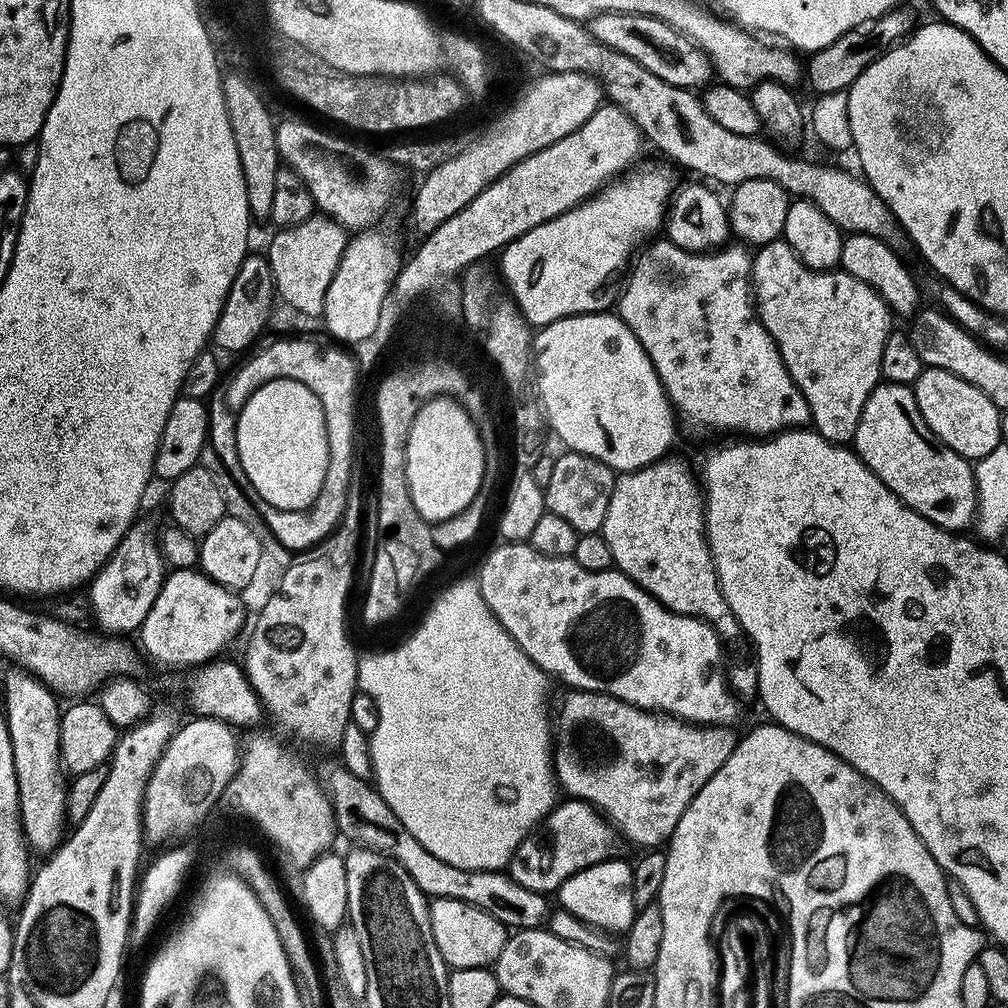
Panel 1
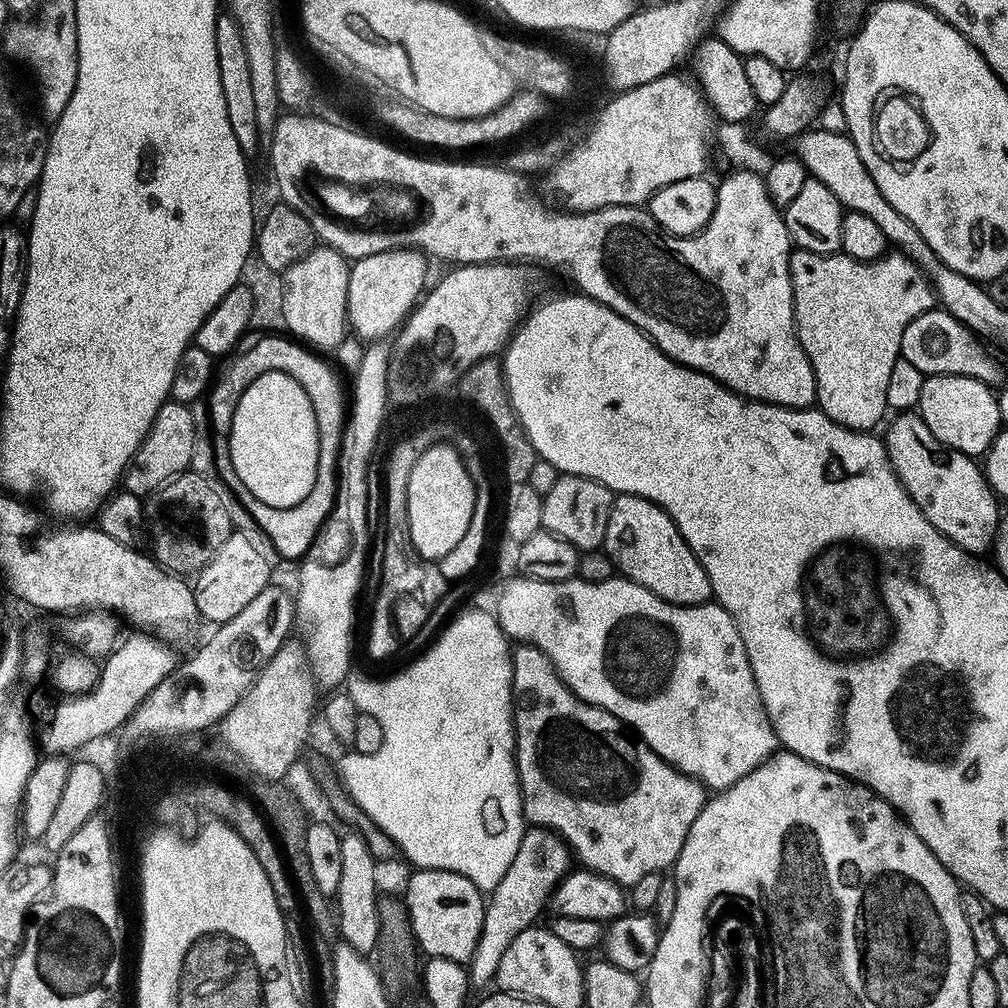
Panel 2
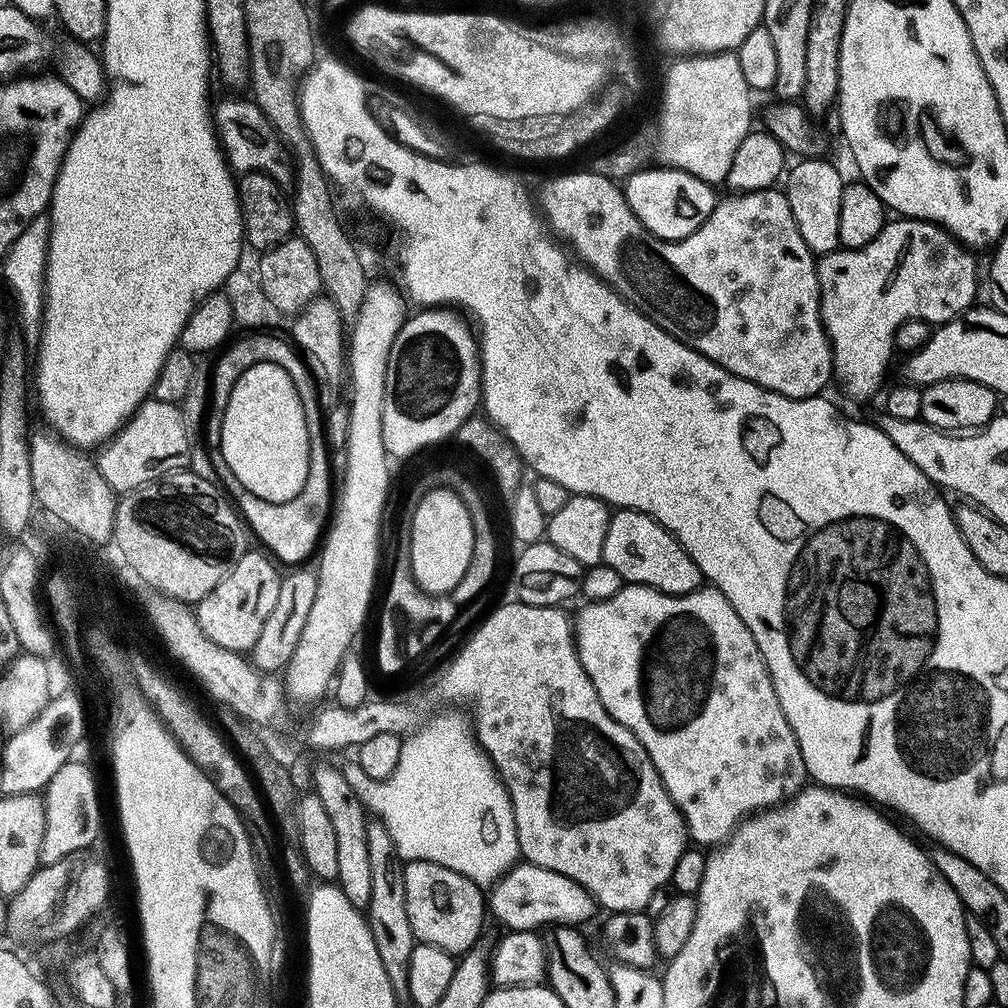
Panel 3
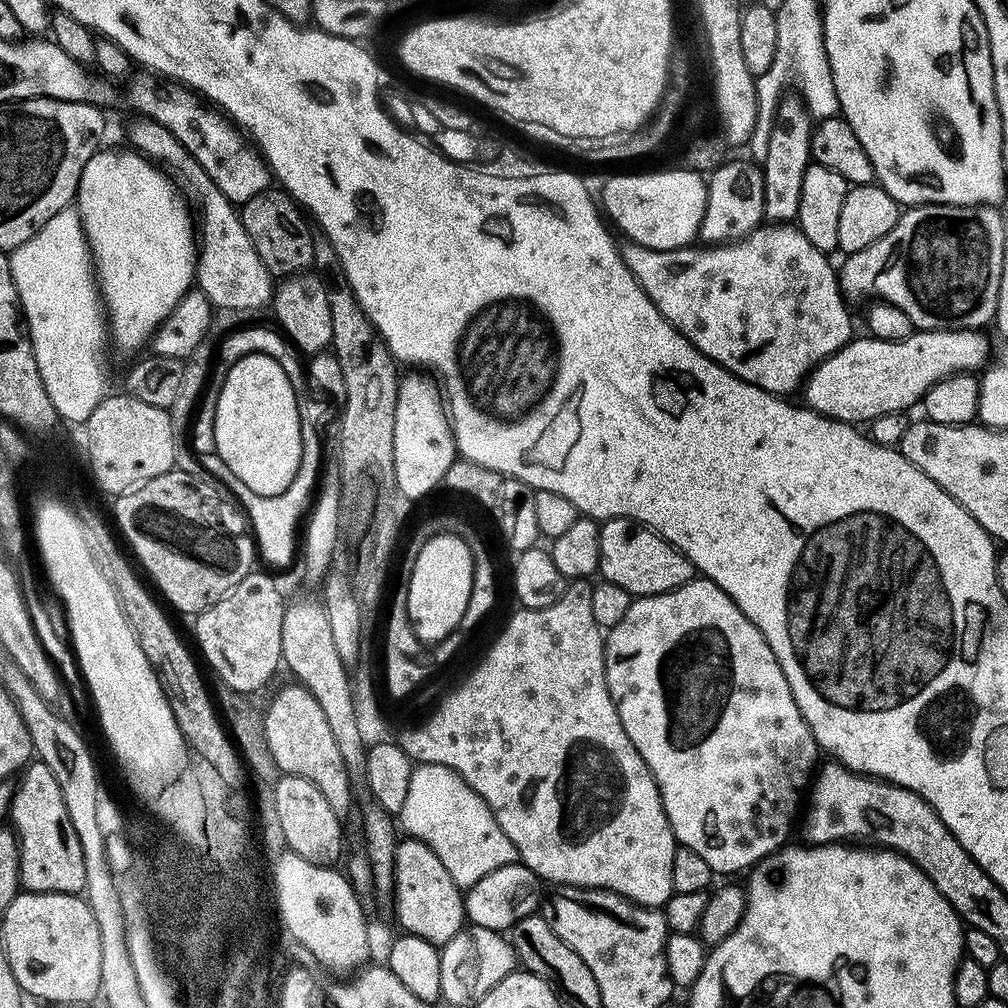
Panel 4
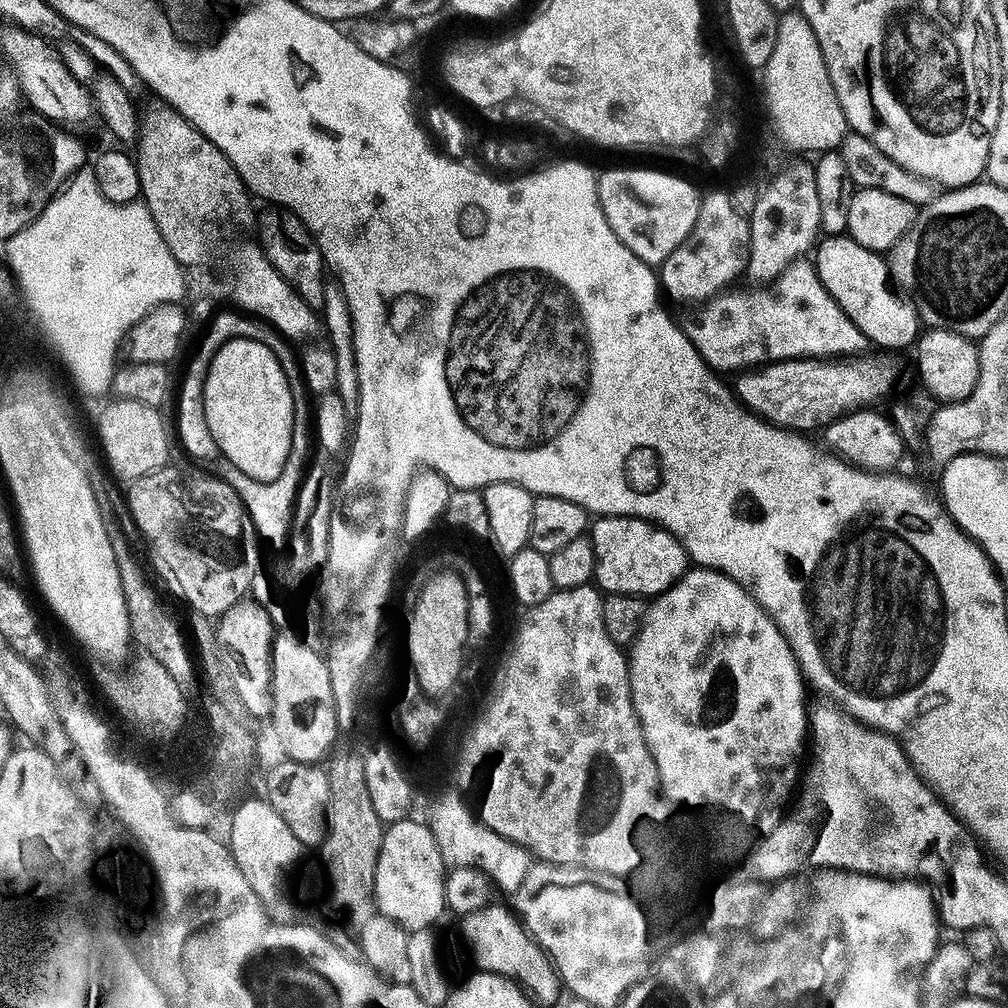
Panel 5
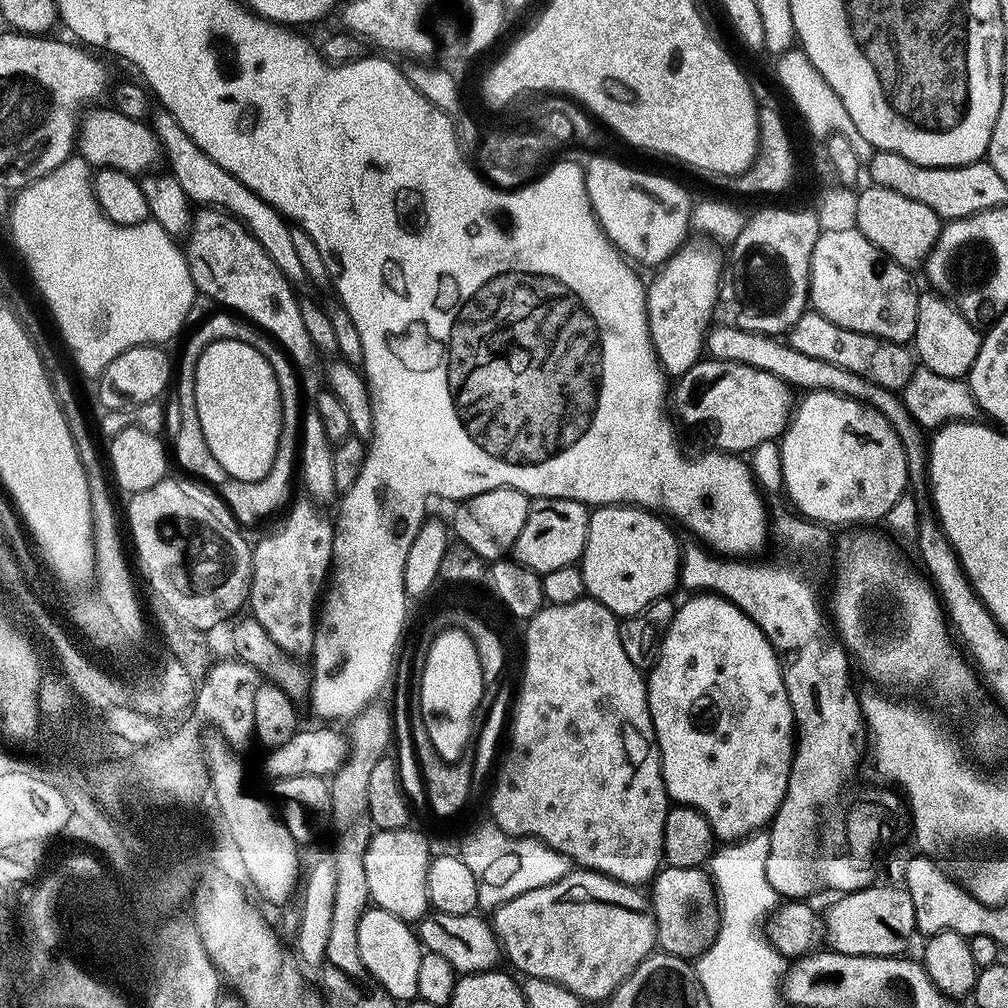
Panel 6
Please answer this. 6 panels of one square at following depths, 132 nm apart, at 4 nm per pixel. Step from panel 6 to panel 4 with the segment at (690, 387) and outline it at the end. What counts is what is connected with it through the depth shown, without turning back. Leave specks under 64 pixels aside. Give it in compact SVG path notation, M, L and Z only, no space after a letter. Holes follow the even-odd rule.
M953 326L950 328L916 330L913 331L912 335L902 338L901 340L877 340L875 338L859 340L859 338L853 338L849 340L844 347L837 350L833 356L828 356L818 367L809 372L807 380L805 380L802 385L802 393L804 392L803 403L811 408L813 412L817 412L823 416L829 416L832 420L840 420L843 424L851 424L853 426L863 425L863 420L865 420L865 422L876 420L882 414L904 412L905 410L908 410L908 407L910 407L911 404L919 405L921 401L923 401L924 395L928 393L929 388L935 386L939 380L944 380L947 376L979 373L990 360L990 357L988 357L988 340L983 336L984 334L983 331L975 328L958 328Z

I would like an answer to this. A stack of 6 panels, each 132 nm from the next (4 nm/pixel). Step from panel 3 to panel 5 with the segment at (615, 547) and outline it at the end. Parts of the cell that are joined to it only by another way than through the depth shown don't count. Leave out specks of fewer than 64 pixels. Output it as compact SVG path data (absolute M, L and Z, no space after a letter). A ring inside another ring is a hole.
M601 516L591 525L590 539L596 559L595 583L605 593L613 596L658 597L666 589L673 588L690 567L684 547L668 531L658 524L653 524L651 520L640 520L636 516Z

